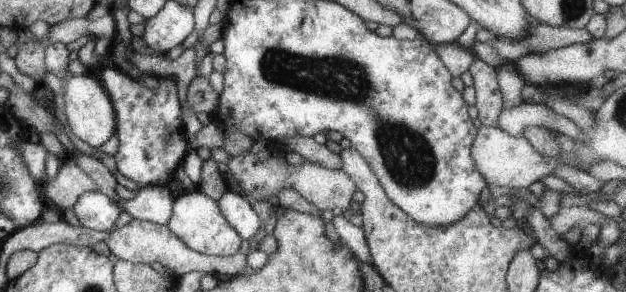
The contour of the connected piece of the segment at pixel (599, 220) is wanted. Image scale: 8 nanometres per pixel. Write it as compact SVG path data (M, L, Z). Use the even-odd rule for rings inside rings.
M578 203L572 207L562 207L558 213L549 220L551 227L559 234L566 234L574 226L580 226L584 230L587 226L596 225L602 228L608 217L592 209L586 204Z

